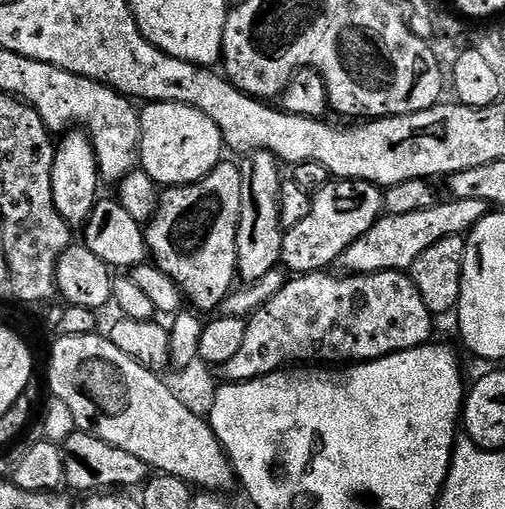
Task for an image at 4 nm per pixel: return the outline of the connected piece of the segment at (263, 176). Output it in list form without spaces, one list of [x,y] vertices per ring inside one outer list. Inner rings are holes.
[[[268,150],[258,151],[251,162],[249,170],[249,205],[246,207],[242,221],[239,222],[237,248],[239,249],[238,277],[244,283],[261,280],[270,270],[280,265],[283,256],[283,239],[285,227],[281,214],[284,179],[279,179],[281,163]]]

